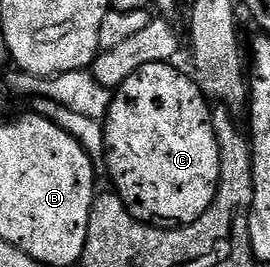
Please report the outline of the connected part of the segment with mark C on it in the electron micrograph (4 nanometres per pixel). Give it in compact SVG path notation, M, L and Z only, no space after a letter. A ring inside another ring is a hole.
M149 63L145 67L141 67L133 75L129 75L129 79L125 79L125 83L114 90L111 99L111 109L107 113L105 128L105 143L107 144L107 171L106 176L111 177L114 192L119 194L126 207L133 216L139 221L148 223L174 223L176 226L192 225L201 215L205 215L205 211L213 203L215 192L219 186L219 148L217 147L217 139L215 132L211 126L212 110L207 109L209 106L208 98L204 97L203 92L195 86L194 80L190 76L187 77L176 66L171 63Z

